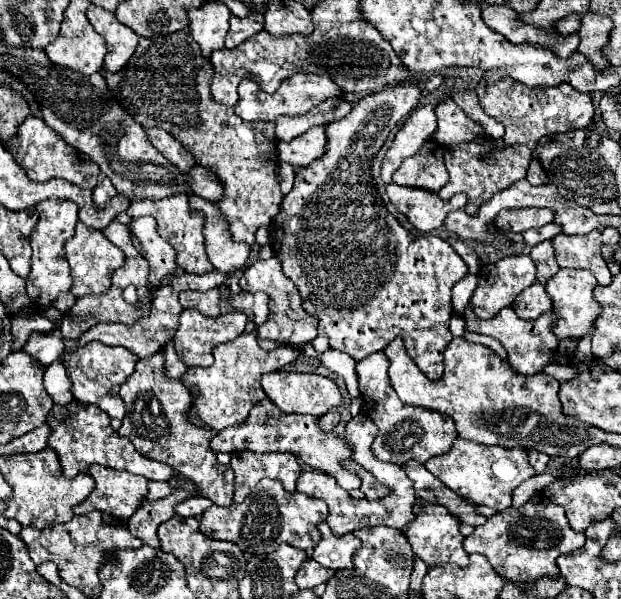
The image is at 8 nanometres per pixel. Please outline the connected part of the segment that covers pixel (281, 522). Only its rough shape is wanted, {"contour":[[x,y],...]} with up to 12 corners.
{"contour":[[262,479],[240,505],[212,505],[200,533],[266,555],[312,549],[328,509]]}

